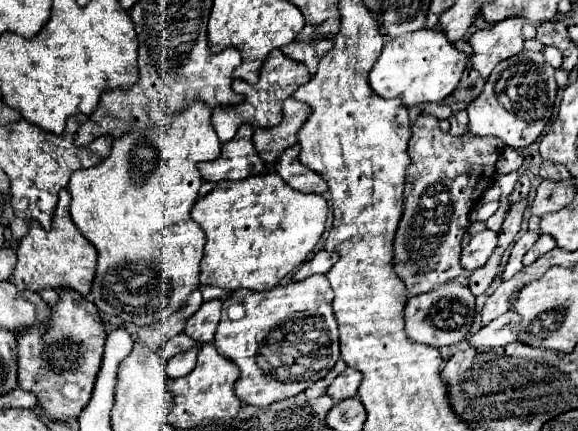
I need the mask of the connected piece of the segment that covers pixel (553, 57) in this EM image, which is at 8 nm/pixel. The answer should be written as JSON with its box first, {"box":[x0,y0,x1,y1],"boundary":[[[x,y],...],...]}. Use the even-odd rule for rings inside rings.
{"box":[542,46,562,68],"boundary":[[[544,46],[542,48],[542,54],[546,58],[546,62],[550,62],[554,68],[558,68],[562,64],[562,54],[558,48],[552,48],[552,46]]]}

